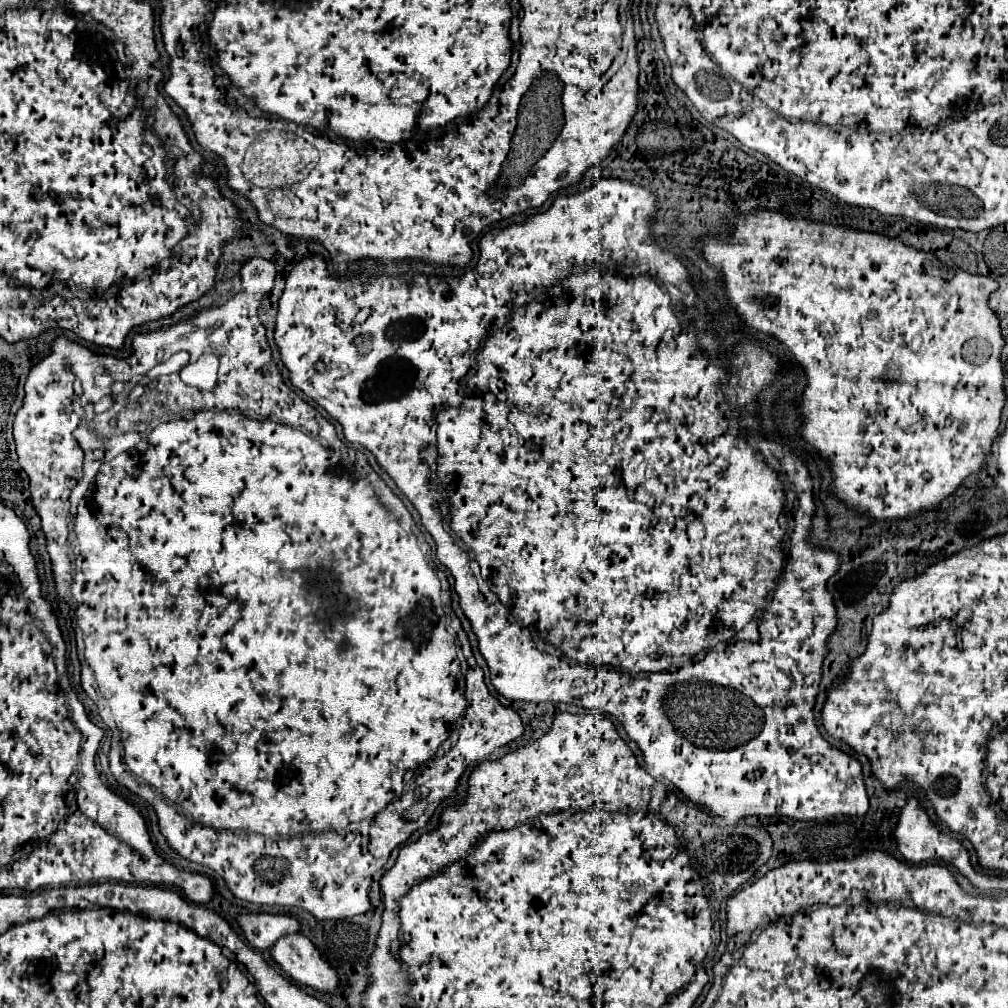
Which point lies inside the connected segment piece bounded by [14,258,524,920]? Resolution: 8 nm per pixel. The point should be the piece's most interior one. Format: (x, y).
(239, 700)

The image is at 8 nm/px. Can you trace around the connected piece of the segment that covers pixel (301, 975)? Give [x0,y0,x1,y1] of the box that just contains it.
[268,932,338,992]

